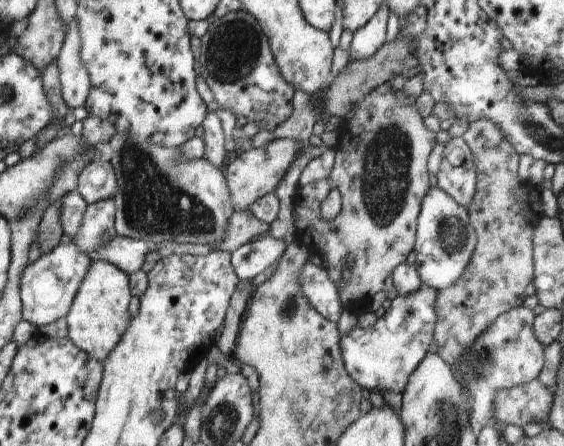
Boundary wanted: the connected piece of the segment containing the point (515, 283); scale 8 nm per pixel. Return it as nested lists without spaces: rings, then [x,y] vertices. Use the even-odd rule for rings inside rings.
[[[478,120],[471,123],[461,138],[472,152],[477,182],[471,201],[467,205],[470,223],[475,229],[477,242],[464,273],[446,289],[438,291],[434,310],[437,321],[433,340],[438,346],[437,354],[454,370],[458,367],[460,354],[466,352],[476,339],[500,316],[510,309],[523,305],[524,289],[533,281],[533,233],[534,225],[528,221],[530,207],[524,201],[514,199],[516,187],[520,185],[518,177],[519,153],[505,140],[497,125],[490,120]]]

